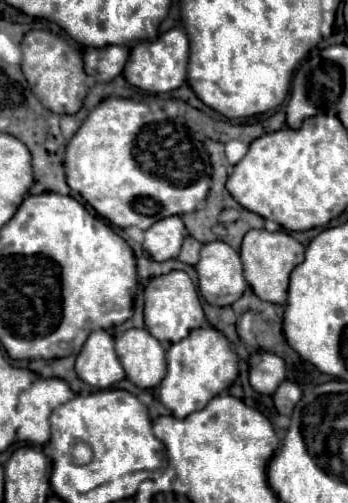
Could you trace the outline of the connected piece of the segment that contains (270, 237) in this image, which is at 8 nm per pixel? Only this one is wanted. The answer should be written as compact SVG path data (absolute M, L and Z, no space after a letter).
M249 230L241 244L241 260L245 266L245 280L251 284L253 292L273 304L285 304L287 300L287 286L291 270L303 262L303 244L291 238L285 232L267 232L267 230Z

